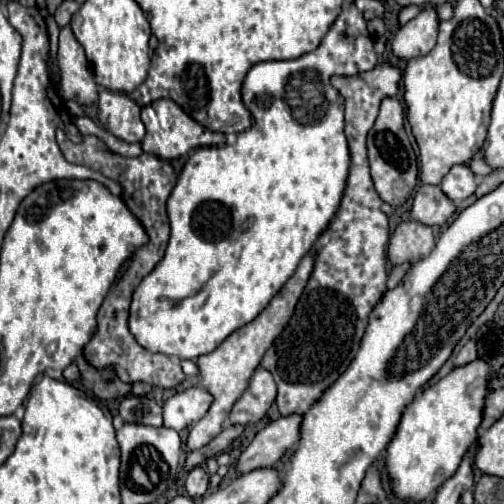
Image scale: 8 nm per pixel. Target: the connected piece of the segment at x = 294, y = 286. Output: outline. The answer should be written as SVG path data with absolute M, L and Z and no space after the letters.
M309 250L309 252L301 258L301 262L299 262L295 274L293 274L293 276L287 280L287 284L281 288L281 290L285 290L285 292L279 292L279 294L269 302L269 306L267 306L253 322L249 322L249 324L245 324L243 328L235 330L225 342L221 342L221 344L217 346L217 350L213 350L213 352L203 354L203 356L197 358L197 366L199 366L199 372L201 372L201 384L213 394L215 400L213 400L209 412L207 412L197 424L193 424L193 428L191 428L191 432L189 432L189 438L187 438L187 450L189 450L189 452L193 452L193 450L197 450L197 448L201 448L201 446L205 446L205 444L209 444L209 442L223 430L223 424L225 424L225 420L227 420L227 414L229 414L231 406L237 402L237 398L239 398L239 396L243 394L243 390L247 388L249 378L251 378L251 374L255 372L255 368L259 366L259 362L261 362L263 354L267 352L267 348L273 344L273 340L281 334L283 326L285 326L285 324L289 322L289 318L293 316L295 304L297 304L299 296L303 294L303 288L305 288L309 276L311 276L311 272L313 272L313 250Z

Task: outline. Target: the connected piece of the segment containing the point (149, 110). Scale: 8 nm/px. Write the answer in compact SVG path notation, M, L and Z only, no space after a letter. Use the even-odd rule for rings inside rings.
M161 98L161 100L155 100L153 104L149 106L143 106L141 110L141 120L147 128L147 134L141 142L143 146L143 152L149 152L149 154L155 154L163 160L173 160L173 158L179 158L187 152L191 152L193 148L201 148L201 146L219 146L219 144L225 144L225 134L221 132L211 132L207 130L205 126L197 124L191 116L187 116L173 100L169 98Z

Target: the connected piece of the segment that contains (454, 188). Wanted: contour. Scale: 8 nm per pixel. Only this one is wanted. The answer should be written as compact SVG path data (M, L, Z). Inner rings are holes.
M459 164L453 166L449 170L449 174L443 178L441 182L441 190L455 202L461 202L465 198L469 198L475 190L477 190L477 176L471 172L471 168L467 164Z

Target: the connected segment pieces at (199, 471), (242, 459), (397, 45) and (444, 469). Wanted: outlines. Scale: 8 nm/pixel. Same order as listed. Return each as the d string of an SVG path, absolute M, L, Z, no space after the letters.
M193 468L189 474L187 474L187 482L185 482L185 488L187 488L187 494L189 496L203 496L207 492L207 486L209 486L209 474L203 470L203 468Z
M293 414L269 422L241 452L237 460L237 470L249 472L261 466L273 466L301 438L301 420L303 416Z
M423 6L421 12L403 24L399 32L393 38L393 52L399 58L415 58L427 54L437 40L437 28L439 28L439 18L435 6Z
M475 358L463 366L455 366L445 378L441 378L437 384L423 388L417 392L413 402L405 406L405 412L401 414L401 420L397 424L397 432L393 440L387 444L387 472L391 478L393 490L401 498L411 500L425 500L427 496L433 496L437 488L455 474L457 466L461 464L465 452L469 446L477 440L477 428L481 426L481 408L485 408L485 396L487 396L487 384L491 378L491 366L485 358Z

